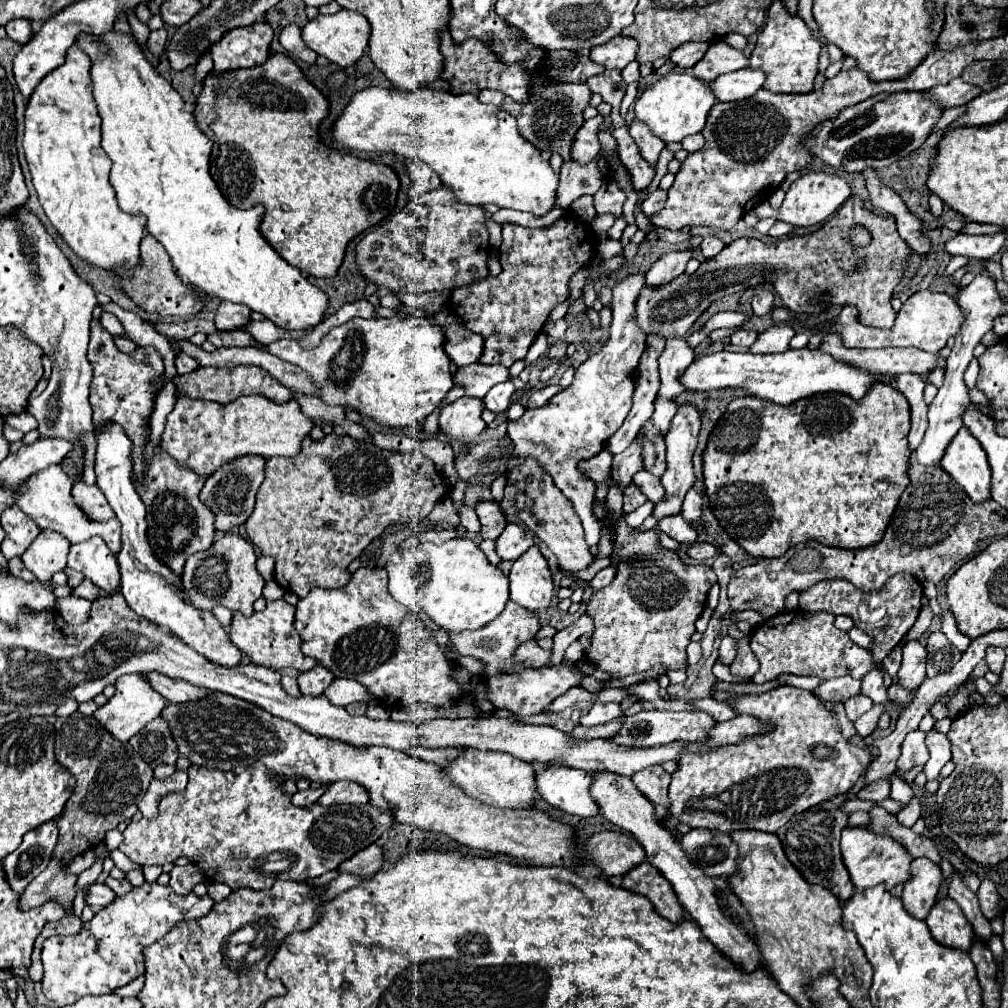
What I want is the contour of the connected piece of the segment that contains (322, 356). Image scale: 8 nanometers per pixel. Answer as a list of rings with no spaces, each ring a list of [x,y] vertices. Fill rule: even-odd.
[[[353,318],[343,326],[331,330],[317,348],[303,350],[297,340],[277,340],[267,350],[295,366],[301,366],[317,386],[321,386],[321,400],[331,406],[353,408],[361,416],[377,422],[385,428],[405,428],[417,420],[425,420],[437,406],[441,406],[445,394],[453,388],[451,360],[445,350],[445,334],[429,318]]]

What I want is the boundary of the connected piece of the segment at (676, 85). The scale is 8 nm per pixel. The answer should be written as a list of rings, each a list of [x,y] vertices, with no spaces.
[[[671,72],[659,78],[653,86],[649,86],[641,98],[635,102],[635,116],[649,124],[649,128],[663,142],[681,142],[685,136],[697,134],[703,130],[709,110],[717,104],[717,96],[711,86],[703,84],[699,78],[687,72]]]

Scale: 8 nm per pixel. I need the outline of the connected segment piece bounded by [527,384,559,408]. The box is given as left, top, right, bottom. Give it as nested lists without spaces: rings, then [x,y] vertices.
[[[547,384],[547,386],[543,386],[541,390],[537,390],[537,392],[531,394],[527,408],[541,408],[541,406],[545,406],[557,392],[559,392],[559,384]]]

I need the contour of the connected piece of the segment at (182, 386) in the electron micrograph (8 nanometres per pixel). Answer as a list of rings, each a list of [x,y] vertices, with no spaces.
[[[225,366],[225,368],[199,368],[193,370],[185,376],[175,376],[177,384],[177,396],[185,394],[191,398],[201,398],[201,400],[213,400],[219,404],[229,404],[237,400],[243,394],[261,394],[271,398],[273,402],[287,402],[293,398],[293,392],[285,388],[279,380],[275,380],[269,372],[265,372],[259,366]]]

